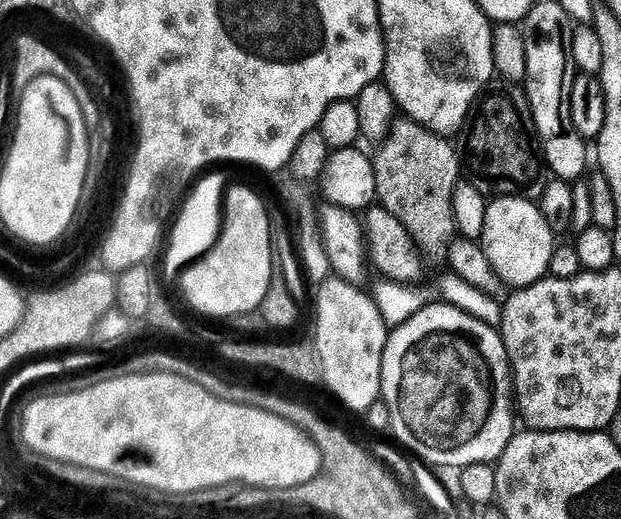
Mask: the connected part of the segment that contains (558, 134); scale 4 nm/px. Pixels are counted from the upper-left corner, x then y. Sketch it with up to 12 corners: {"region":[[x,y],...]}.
{"region":[[530,37],[524,91],[534,111],[547,169],[575,182],[586,172],[586,146],[570,112],[552,94],[554,54]]}

